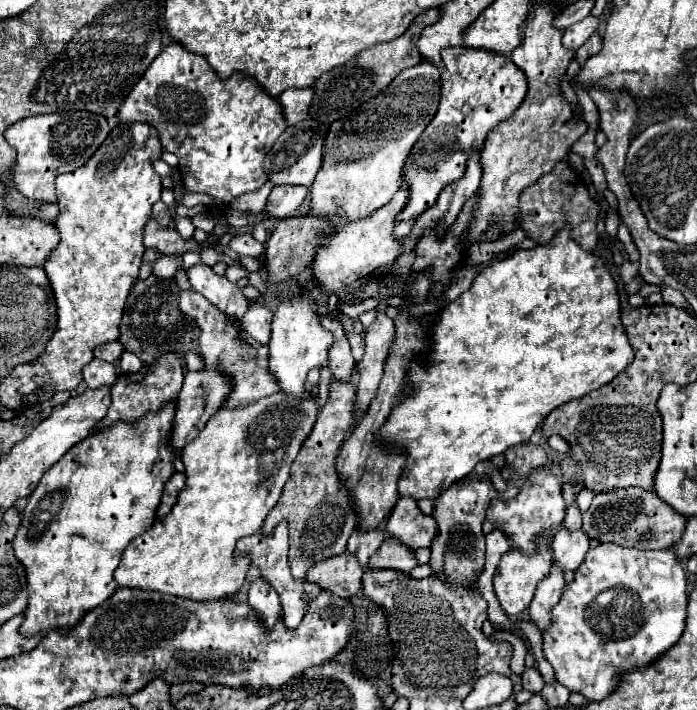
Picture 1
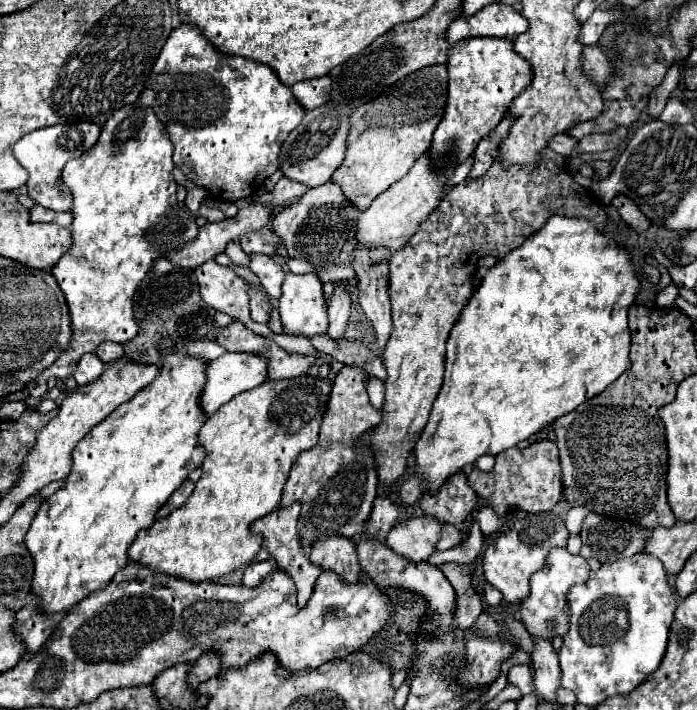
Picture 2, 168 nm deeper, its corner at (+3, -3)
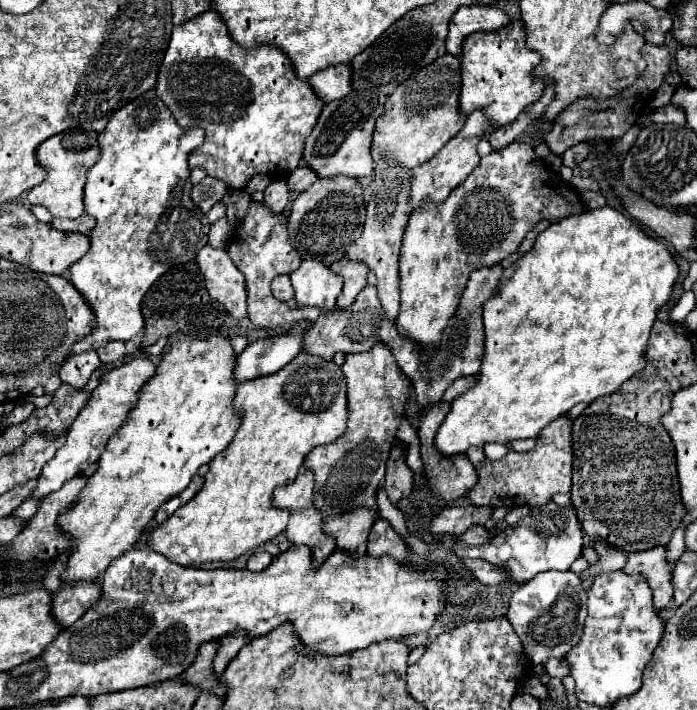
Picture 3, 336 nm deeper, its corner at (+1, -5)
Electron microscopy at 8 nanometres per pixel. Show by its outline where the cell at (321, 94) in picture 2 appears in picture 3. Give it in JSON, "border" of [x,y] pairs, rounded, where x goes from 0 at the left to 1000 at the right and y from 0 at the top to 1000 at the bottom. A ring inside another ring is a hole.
{"border":[[[501,92],[469,94],[466,100],[446,106],[440,114],[463,145],[475,145],[492,139],[504,128],[504,97]]]}

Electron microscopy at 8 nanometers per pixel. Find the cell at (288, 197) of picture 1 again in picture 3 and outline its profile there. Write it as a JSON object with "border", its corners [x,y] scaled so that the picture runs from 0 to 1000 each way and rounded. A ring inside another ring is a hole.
{"border":[[[429,232],[423,241],[415,244],[415,249],[412,249],[412,263],[415,263],[415,269],[420,269],[420,272],[432,272],[435,266],[446,263],[455,252],[458,252],[458,249],[452,249],[452,241],[446,241],[446,238],[438,235],[438,232]]]}

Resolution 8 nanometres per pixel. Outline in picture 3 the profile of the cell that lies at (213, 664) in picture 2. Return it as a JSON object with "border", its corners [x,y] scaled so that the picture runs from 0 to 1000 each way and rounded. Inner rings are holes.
{"border":[[[337,889],[337,892],[331,892],[331,894],[326,894],[326,897],[320,897],[320,900],[314,903],[314,917],[311,917],[308,928],[306,928],[306,945],[308,945],[311,954],[320,951],[323,939],[329,937],[329,931],[331,931],[331,928],[343,920],[343,914],[354,906],[354,894],[349,894],[349,892],[352,892],[352,889]]]}

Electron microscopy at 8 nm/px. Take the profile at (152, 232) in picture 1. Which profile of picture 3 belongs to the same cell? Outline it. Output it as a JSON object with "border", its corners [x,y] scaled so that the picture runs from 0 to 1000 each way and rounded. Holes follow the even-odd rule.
{"border":[[[392,255],[377,272],[380,272],[377,289],[386,292],[389,297],[395,297],[395,303],[406,300],[409,292],[415,289],[415,266],[412,266],[409,255]]]}

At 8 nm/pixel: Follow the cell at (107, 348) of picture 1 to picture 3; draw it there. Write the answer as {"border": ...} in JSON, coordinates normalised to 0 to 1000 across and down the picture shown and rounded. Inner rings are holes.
{"border":[[[159,480],[151,489],[142,489],[139,497],[142,497],[148,511],[162,511],[179,500],[179,483],[176,480]]]}

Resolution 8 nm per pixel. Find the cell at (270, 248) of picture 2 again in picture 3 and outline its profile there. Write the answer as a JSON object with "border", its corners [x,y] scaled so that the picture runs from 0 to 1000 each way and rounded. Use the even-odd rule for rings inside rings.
{"border":[[[360,286],[354,306],[346,311],[346,317],[337,323],[337,337],[326,348],[329,362],[340,373],[340,379],[352,387],[354,396],[354,432],[357,432],[357,449],[377,463],[413,463],[418,465],[430,452],[449,456],[462,438],[453,432],[430,432],[418,435],[412,427],[397,424],[389,415],[389,396],[400,386],[420,385],[432,370],[429,356],[415,342],[412,331],[412,314],[406,303],[392,303],[377,286]]]}

